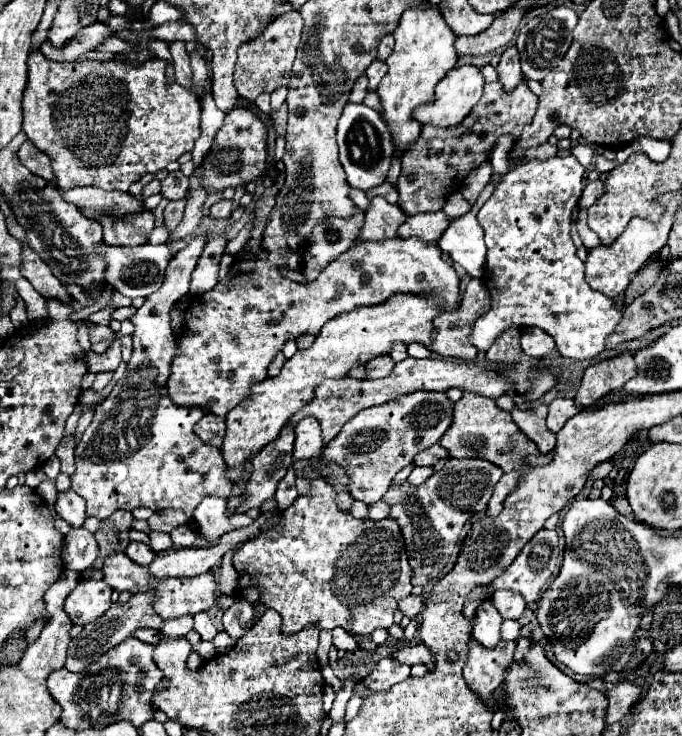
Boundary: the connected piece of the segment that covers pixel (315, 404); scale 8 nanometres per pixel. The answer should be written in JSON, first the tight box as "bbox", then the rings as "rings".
{"bbox":[289,357,511,447],"rings":[[[407,357],[401,363],[397,363],[393,373],[389,377],[385,377],[385,379],[365,379],[365,381],[357,381],[357,379],[351,379],[351,377],[325,379],[317,387],[319,393],[315,393],[315,401],[311,401],[307,407],[303,407],[301,411],[294,414],[289,423],[291,427],[295,428],[301,419],[317,417],[321,421],[323,447],[327,447],[327,443],[337,437],[341,427],[349,419],[353,419],[361,409],[387,403],[387,401],[391,401],[391,399],[395,399],[399,395],[407,395],[407,393],[413,393],[413,391],[447,391],[451,387],[457,387],[461,391],[479,393],[479,395],[493,397],[493,399],[505,395],[511,389],[507,379],[497,369],[493,369],[493,367],[481,367],[477,363],[465,363],[465,361],[413,359],[413,357]]]}

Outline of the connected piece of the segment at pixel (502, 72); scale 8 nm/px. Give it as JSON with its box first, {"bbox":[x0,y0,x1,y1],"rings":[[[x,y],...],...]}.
{"bbox":[497,47,523,91],"rings":[[[507,47],[505,49],[505,53],[501,55],[501,61],[497,65],[497,71],[499,71],[499,81],[503,83],[503,87],[507,91],[513,91],[517,87],[517,83],[523,79],[517,47]]]}

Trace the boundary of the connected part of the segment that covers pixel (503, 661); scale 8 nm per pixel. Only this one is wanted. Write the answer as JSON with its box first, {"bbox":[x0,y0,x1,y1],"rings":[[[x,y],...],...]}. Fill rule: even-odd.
{"bbox":[463,641,515,711],"rings":[[[477,641],[469,643],[469,659],[463,667],[467,687],[487,705],[489,711],[499,711],[495,691],[505,681],[505,671],[513,663],[515,641],[501,641],[495,649],[485,649]]]}

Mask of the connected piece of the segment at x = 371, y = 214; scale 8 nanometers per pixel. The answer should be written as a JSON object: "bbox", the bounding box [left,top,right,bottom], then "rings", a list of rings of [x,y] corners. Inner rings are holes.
{"bbox":[357,197,407,243],"rings":[[[375,197],[371,199],[371,207],[365,211],[365,223],[357,241],[367,243],[369,239],[393,239],[397,237],[397,227],[405,223],[405,219],[407,215],[399,205],[391,205],[383,197]]]}

